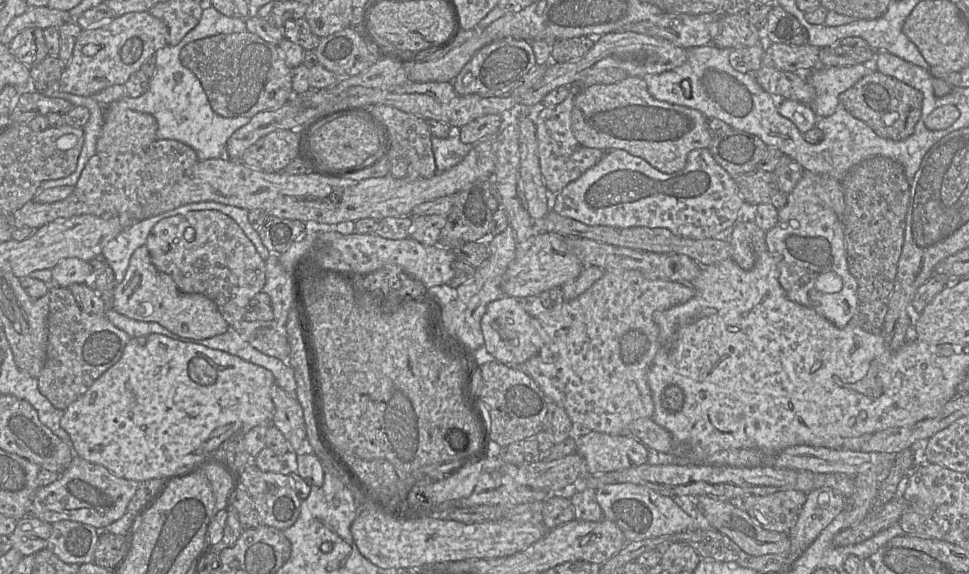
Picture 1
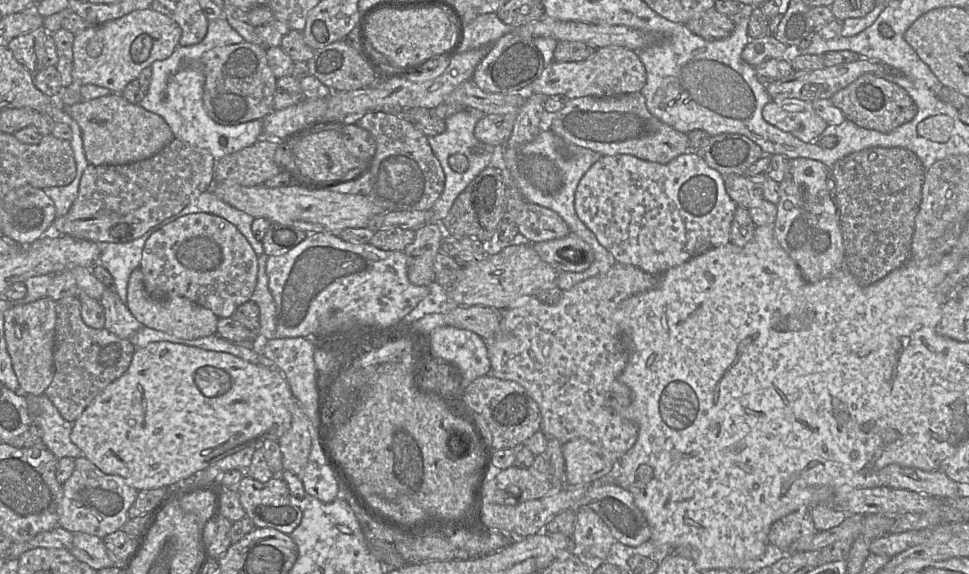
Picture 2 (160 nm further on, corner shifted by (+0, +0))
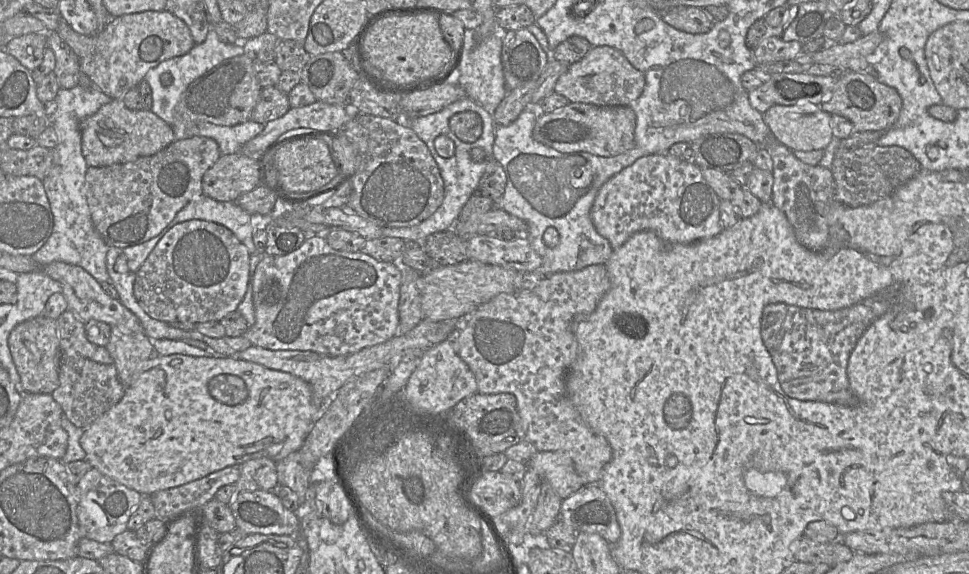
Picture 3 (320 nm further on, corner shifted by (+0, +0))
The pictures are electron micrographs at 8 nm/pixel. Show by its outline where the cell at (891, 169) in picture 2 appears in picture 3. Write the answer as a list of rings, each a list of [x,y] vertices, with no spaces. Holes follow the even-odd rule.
[[[874,146],[836,150],[831,172],[836,185],[836,201],[851,208],[867,206],[891,195],[902,184],[922,171],[914,156],[899,146]]]

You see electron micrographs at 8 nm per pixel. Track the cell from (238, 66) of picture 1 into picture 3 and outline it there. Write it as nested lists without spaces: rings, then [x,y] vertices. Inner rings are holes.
[[[246,53],[228,58],[188,86],[174,111],[171,127],[176,140],[197,135],[198,125],[207,122],[234,126],[251,119],[262,91],[254,73],[254,61],[255,59]]]

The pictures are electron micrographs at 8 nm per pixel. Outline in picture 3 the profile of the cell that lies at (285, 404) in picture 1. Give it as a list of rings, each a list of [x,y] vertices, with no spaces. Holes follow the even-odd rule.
[[[298,451],[277,462],[278,483],[287,486],[296,493],[299,505],[305,502],[310,484],[310,472],[300,463]]]

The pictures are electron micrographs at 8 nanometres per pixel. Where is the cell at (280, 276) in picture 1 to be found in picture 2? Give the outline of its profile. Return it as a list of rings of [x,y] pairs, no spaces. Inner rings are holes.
[[[262,254],[258,256],[258,276],[255,290],[251,296],[259,307],[260,326],[258,333],[265,338],[276,339],[275,315],[276,305],[268,286],[266,264],[269,256]]]

